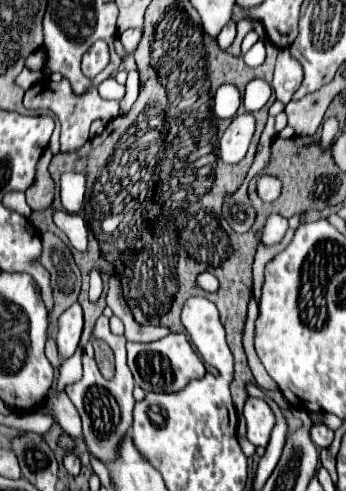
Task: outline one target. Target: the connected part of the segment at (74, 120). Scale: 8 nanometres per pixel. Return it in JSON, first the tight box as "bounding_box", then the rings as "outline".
{"bounding_box":[23,78,120,152],"outline":[[[63,78],[61,82],[51,82],[51,80],[39,80],[35,86],[31,86],[25,92],[23,104],[27,108],[45,108],[51,110],[59,120],[61,120],[61,152],[75,152],[79,150],[87,140],[89,140],[89,126],[96,119],[103,121],[113,120],[120,115],[119,102],[115,100],[103,100],[97,90],[89,90],[83,96],[75,96],[69,82]]]}

